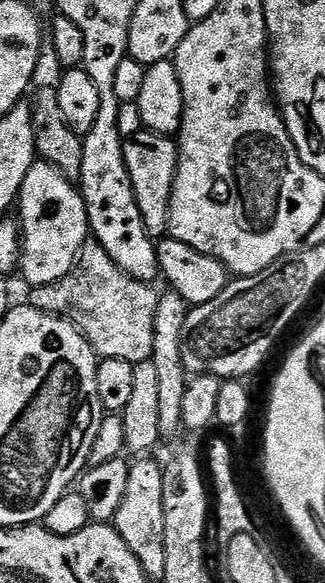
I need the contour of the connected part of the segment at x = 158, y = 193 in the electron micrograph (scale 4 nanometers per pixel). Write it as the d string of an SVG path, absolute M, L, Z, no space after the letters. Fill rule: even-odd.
M144 132L126 139L123 143L125 168L129 168L129 180L133 180L133 196L137 196L137 208L141 208L141 220L145 220L145 232L156 240L169 234L169 206L173 196L175 169L179 163L179 148L174 137Z

